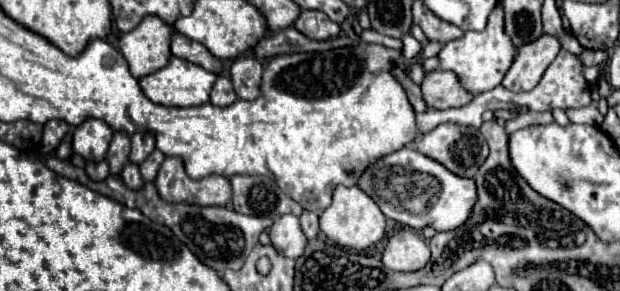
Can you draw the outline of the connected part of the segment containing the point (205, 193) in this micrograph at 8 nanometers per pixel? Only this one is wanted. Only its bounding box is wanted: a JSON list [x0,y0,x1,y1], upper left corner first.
[156,158,232,206]

